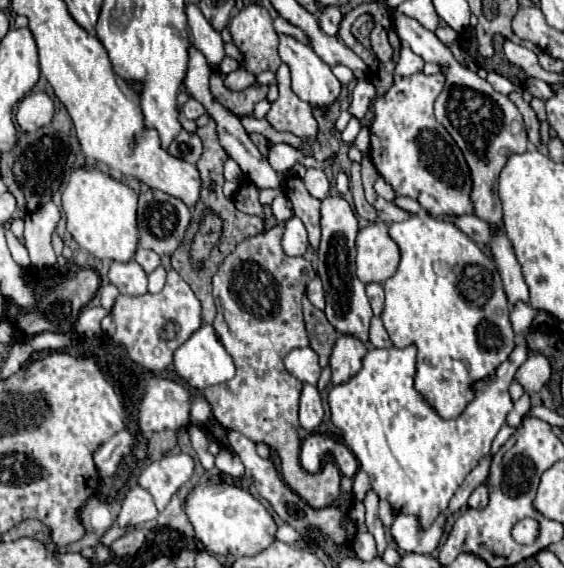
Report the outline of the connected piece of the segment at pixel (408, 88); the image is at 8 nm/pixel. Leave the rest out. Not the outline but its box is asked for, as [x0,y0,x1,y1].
[371,72,473,216]

